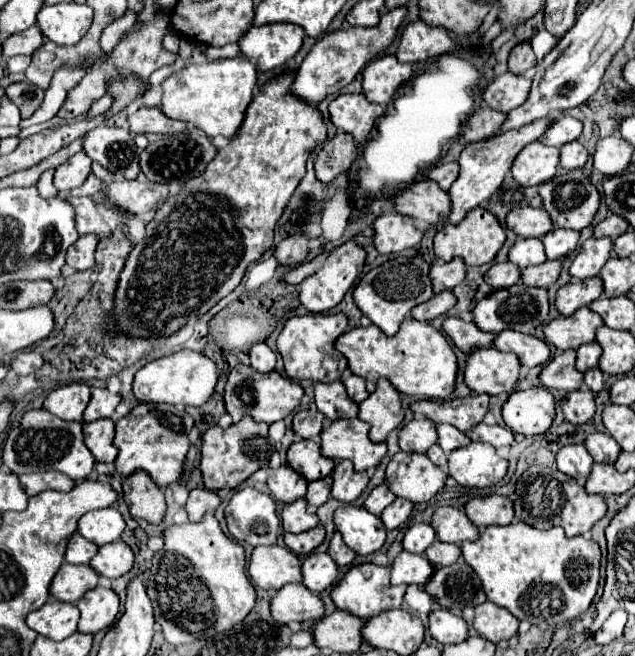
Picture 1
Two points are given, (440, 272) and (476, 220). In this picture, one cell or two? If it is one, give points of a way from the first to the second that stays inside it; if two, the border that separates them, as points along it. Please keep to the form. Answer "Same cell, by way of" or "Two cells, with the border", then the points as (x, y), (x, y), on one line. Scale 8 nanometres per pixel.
Two cells, with the border (436, 261), (449, 262), (451, 261), (451, 259), (454, 259), (455, 257), (460, 257), (465, 262), (465, 265), (468, 266)

